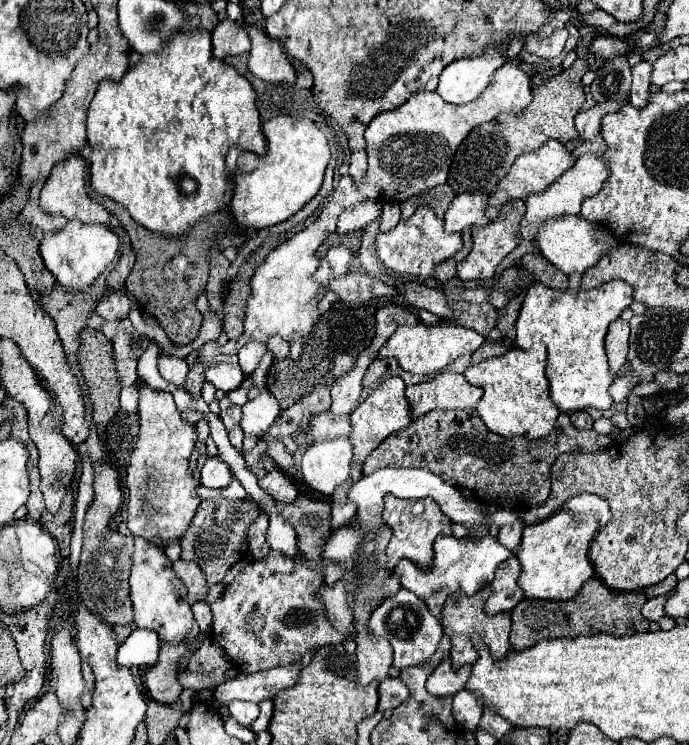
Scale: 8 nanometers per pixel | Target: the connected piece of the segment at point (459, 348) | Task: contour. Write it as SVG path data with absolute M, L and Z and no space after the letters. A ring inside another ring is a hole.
M418 322L416 326L398 326L398 330L390 336L390 340L378 350L380 358L396 358L398 364L412 372L412 374L430 374L430 372L440 372L444 370L452 360L456 360L462 354L472 354L476 352L486 338L478 334L476 330L442 322L436 326L426 326Z

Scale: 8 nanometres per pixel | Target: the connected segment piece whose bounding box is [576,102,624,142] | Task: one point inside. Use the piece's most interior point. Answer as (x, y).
(588, 122)

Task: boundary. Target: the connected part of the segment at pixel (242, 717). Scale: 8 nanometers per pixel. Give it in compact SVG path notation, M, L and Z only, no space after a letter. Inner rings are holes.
M236 700L234 704L228 706L230 710L230 716L244 728L250 728L250 724L258 718L260 710L258 710L258 704L246 704L242 700Z

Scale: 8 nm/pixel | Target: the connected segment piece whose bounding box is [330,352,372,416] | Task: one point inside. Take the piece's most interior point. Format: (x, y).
(346, 391)

